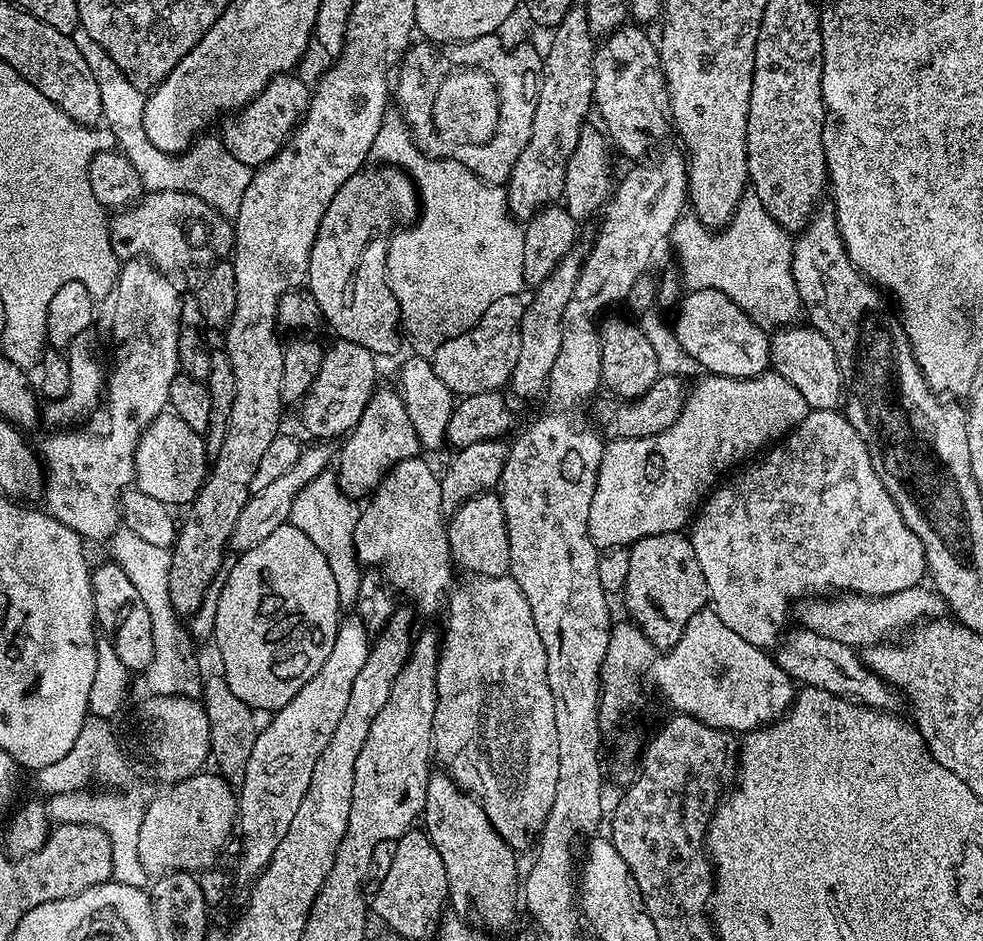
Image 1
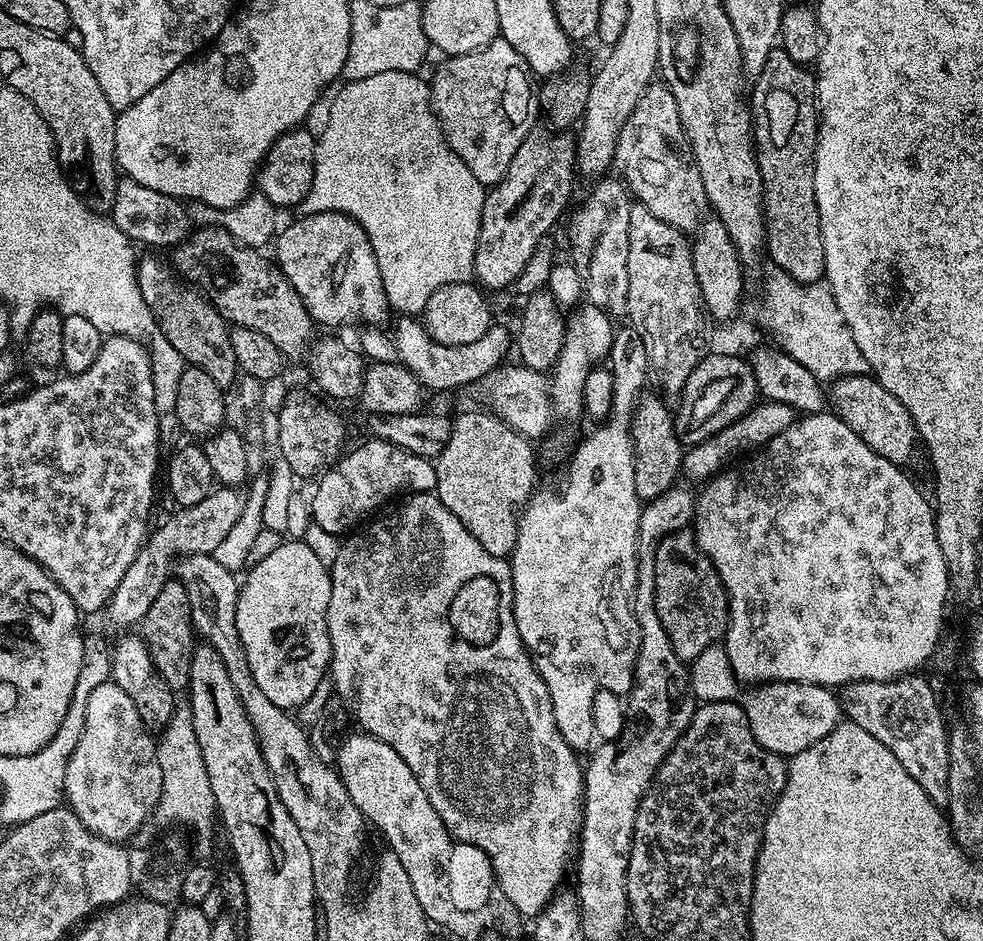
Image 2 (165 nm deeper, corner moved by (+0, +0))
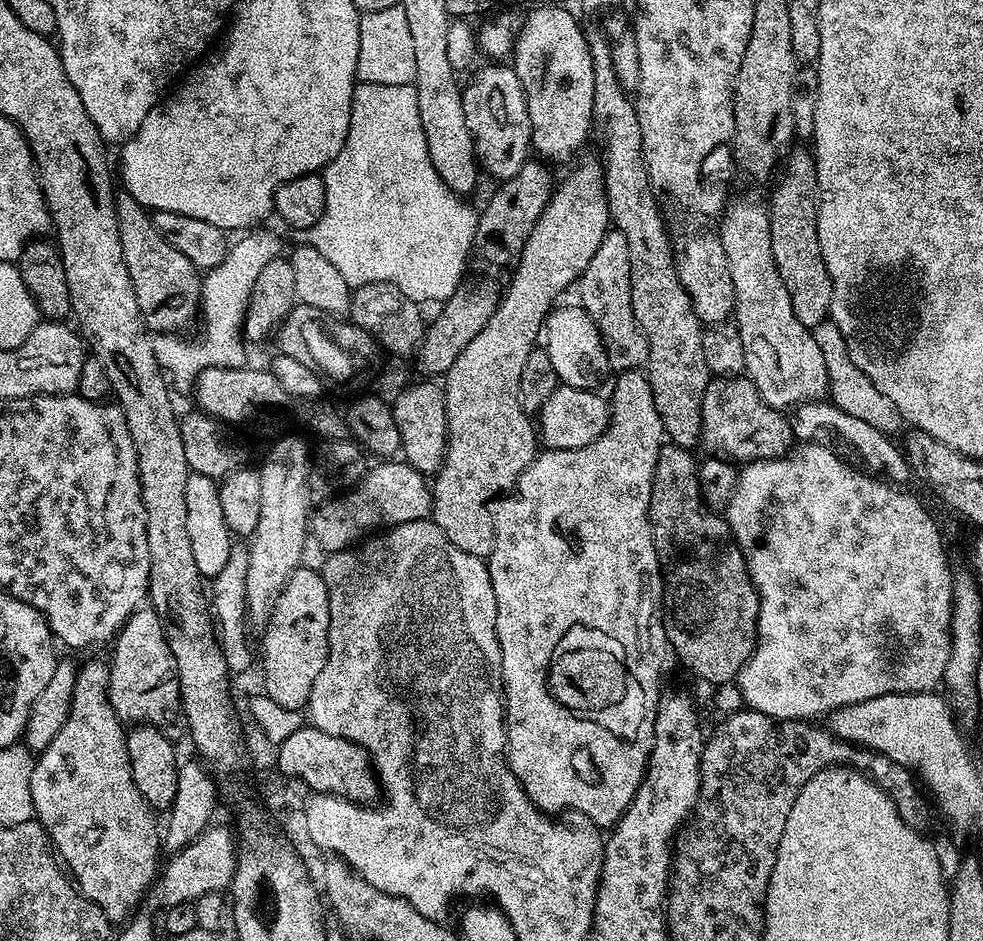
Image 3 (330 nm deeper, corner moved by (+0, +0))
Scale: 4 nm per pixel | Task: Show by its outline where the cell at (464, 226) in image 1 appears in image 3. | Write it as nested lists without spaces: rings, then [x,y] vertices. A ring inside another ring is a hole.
[[[357,83],[352,99],[350,110],[350,130],[346,134],[346,142],[342,150],[338,150],[338,158],[334,158],[322,170],[324,178],[324,209],[322,218],[314,222],[312,228],[307,229],[306,242],[310,247],[316,247],[319,254],[322,254],[342,274],[352,290],[361,288],[370,282],[386,282],[398,286],[406,298],[415,300],[417,304],[427,305],[427,300],[443,302],[449,300],[457,288],[461,287],[464,276],[464,267],[468,264],[468,252],[473,251],[472,243],[476,237],[476,221],[478,219],[477,209],[472,209],[467,204],[467,199],[461,198],[451,188],[438,178],[438,170],[434,170],[434,162],[430,162],[430,150],[426,150],[426,134],[422,130],[422,114],[418,114],[418,90],[415,83],[408,85],[374,85]]]

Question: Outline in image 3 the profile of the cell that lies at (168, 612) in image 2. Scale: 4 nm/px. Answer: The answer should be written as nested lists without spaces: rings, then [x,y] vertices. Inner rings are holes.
[[[141,606],[132,612],[128,621],[116,633],[111,648],[108,697],[121,722],[132,726],[151,724],[170,738],[183,737],[186,721],[180,701],[180,679],[174,654],[170,654],[164,627],[155,610],[150,606]]]

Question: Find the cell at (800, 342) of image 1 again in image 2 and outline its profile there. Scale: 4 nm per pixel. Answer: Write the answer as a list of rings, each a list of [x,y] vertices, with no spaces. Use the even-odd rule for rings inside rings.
[[[871,374],[863,376],[843,376],[835,381],[830,388],[830,408],[836,413],[870,450],[882,454],[886,462],[894,462],[898,467],[907,469],[908,463],[916,456],[916,444],[918,448],[918,437],[916,427],[902,402],[886,390],[876,381],[876,377]]]

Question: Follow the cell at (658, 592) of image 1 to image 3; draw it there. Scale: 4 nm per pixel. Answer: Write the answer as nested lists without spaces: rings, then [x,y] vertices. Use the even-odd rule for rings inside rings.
[[[671,442],[661,448],[654,466],[648,521],[664,577],[664,629],[671,651],[698,679],[719,686],[735,681],[756,649],[760,595],[750,578],[742,550],[728,529],[727,519],[704,502],[698,460],[692,455],[689,449]]]

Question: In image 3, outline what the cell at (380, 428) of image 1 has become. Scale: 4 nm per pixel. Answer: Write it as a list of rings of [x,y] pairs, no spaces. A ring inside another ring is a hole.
[[[388,458],[377,464],[380,464],[377,468],[369,467],[359,484],[351,490],[323,501],[317,507],[320,509],[311,513],[311,539],[317,540],[325,548],[325,553],[341,552],[344,548],[353,547],[373,530],[387,530],[395,524],[431,517],[432,489],[429,477],[400,458]]]

